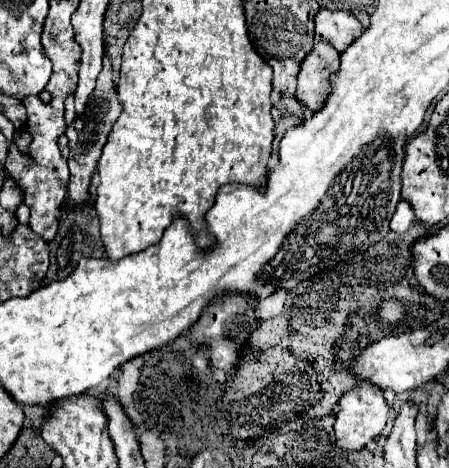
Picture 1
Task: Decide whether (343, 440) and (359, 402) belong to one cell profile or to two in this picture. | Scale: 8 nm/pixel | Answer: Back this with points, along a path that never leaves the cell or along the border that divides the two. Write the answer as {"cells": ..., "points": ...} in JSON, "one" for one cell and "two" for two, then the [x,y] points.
{"cells":"one","points":[[351,421]]}

